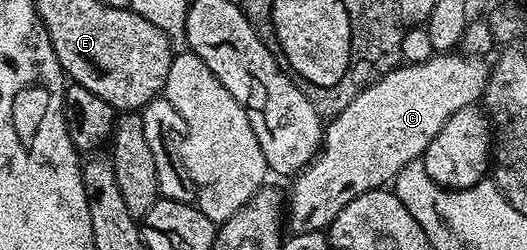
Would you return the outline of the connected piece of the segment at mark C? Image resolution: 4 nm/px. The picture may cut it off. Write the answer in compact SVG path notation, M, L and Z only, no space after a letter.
M438 52L431 57L411 61L409 64L399 64L395 70L388 72L383 78L376 79L374 83L364 88L342 112L331 117L322 135L322 147L318 149L318 154L299 174L293 175L291 182L294 183L290 186L290 194L288 190L289 233L303 234L313 230L325 231L336 220L336 216L344 208L344 204L356 200L356 196L360 196L369 190L383 189L387 184L393 183L395 176L400 172L400 168L404 168L404 164L419 161L422 155L426 153L428 144L432 144L432 136L436 136L436 132L440 132L440 128L444 128L444 124L448 124L448 120L452 116L456 116L456 112L460 112L460 108L475 105L481 99L482 94L486 91L486 79L488 77L487 63L482 62L485 61L481 57L467 56L461 52Z

